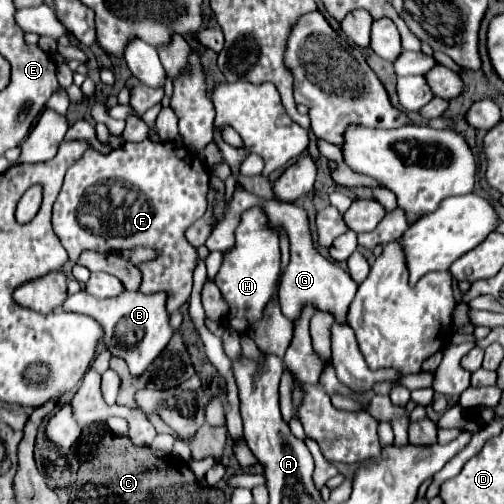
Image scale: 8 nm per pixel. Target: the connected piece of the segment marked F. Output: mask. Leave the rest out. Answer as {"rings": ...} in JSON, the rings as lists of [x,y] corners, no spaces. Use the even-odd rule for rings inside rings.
{"rings":[[[126,143],[108,155],[88,149],[82,161],[72,165],[64,177],[52,209],[52,225],[72,263],[78,263],[84,251],[118,253],[134,247],[154,249],[157,258],[138,265],[142,273],[140,291],[146,295],[166,291],[166,311],[172,313],[188,301],[192,291],[198,253],[186,240],[185,233],[198,219],[198,209],[206,209],[208,179],[206,165],[184,145]]]}

